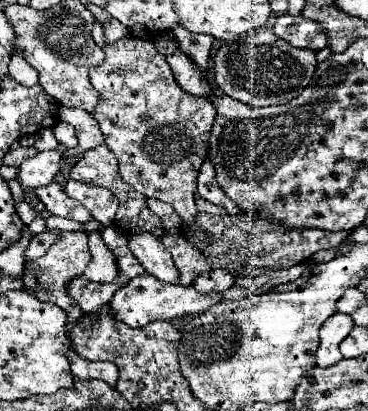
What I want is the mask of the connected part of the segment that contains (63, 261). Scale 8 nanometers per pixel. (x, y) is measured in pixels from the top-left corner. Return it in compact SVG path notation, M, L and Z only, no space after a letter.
M62 231L60 237L54 241L54 245L46 251L42 261L30 261L30 263L26 263L26 269L24 269L26 290L42 301L50 301L50 303L56 303L58 307L62 307L70 317L68 331L74 327L74 323L78 323L78 319L82 317L82 311L78 311L78 305L66 295L66 283L70 279L74 279L76 275L82 275L88 263L90 263L88 235L84 231Z

